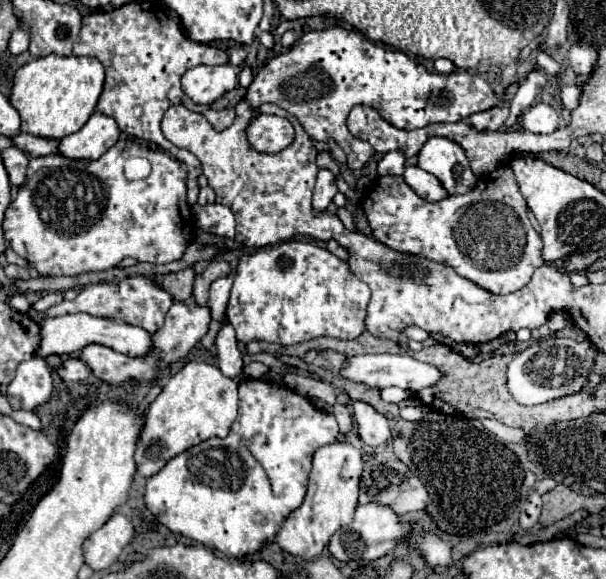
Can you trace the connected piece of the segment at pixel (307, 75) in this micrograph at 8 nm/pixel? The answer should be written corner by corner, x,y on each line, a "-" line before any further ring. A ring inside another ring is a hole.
343,27
309,31
289,51
271,57
257,71
255,81
247,89
245,101
255,110
247,127
247,139
255,151
279,153
295,139
295,129
287,119
257,111
257,107
263,103
275,103
293,113
311,139
335,139
347,153
349,169
361,169
367,163
355,161
351,133
347,125
343,125
351,107
355,105
375,107
387,123
399,129
419,129
431,123
457,123
473,113
501,103
489,83
477,73
453,71
449,75
441,75
427,71
407,53
373,45
359,31

